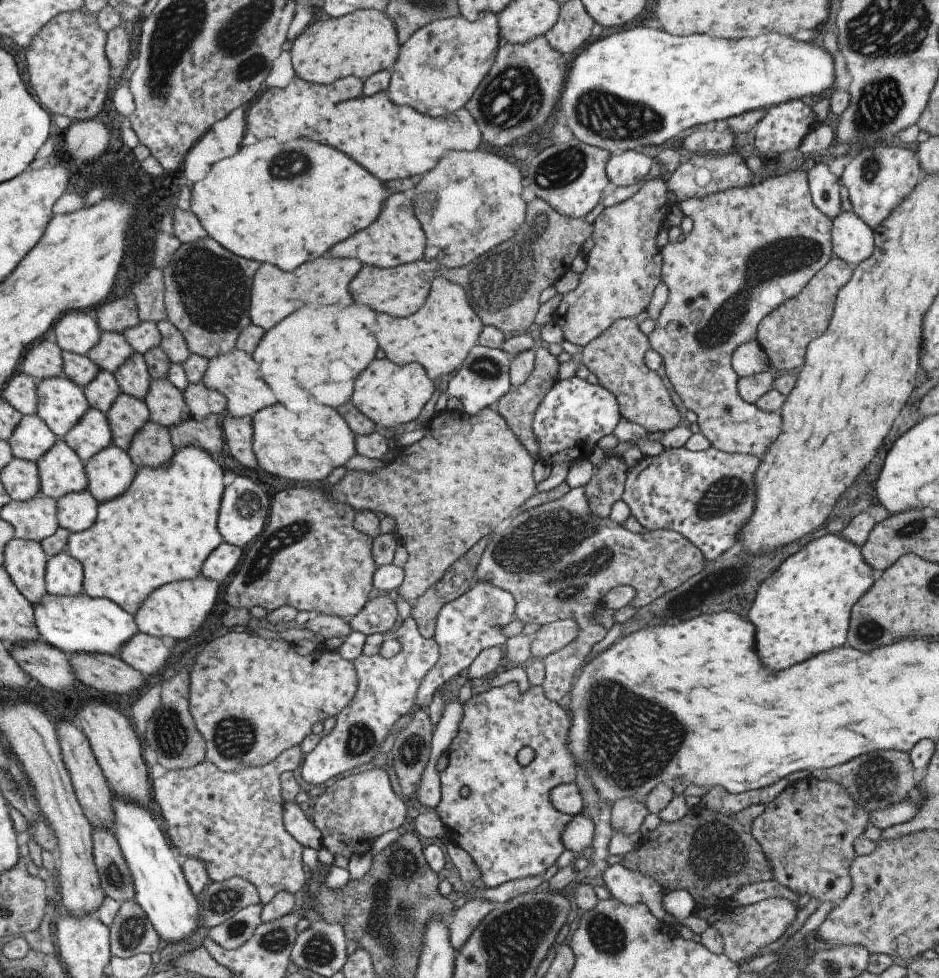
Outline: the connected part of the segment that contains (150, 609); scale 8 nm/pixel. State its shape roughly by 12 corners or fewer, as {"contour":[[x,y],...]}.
{"contour":[[220,584],[158,586],[132,614],[139,632],[185,640],[213,610]]}

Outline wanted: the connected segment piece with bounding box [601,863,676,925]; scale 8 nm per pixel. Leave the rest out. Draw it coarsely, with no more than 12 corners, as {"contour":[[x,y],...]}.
{"contour":[[613,863],[602,872],[611,897],[625,906],[643,903],[667,925],[657,881]]}

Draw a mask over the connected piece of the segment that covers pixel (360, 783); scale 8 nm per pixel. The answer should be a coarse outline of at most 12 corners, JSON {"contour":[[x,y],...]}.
{"contour":[[379,768],[335,780],[313,824],[334,857],[405,820]]}

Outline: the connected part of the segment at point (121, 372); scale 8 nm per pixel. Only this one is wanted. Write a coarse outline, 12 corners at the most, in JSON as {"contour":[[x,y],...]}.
{"contour":[[131,353],[112,375],[121,391],[144,397],[151,380],[144,358]]}

